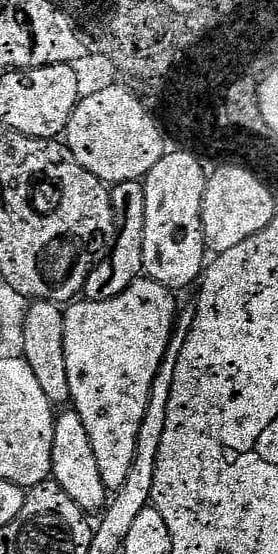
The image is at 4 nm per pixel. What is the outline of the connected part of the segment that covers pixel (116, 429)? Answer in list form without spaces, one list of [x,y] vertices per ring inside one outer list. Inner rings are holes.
[[[140,276],[135,281],[129,283],[127,288],[118,296],[104,299],[101,302],[79,300],[80,302],[74,303],[69,310],[65,309],[62,314],[62,337],[64,340],[64,356],[66,358],[66,376],[68,377],[70,402],[71,405],[76,405],[73,406],[74,413],[82,420],[82,424],[86,426],[86,436],[90,438],[90,444],[94,448],[94,460],[98,460],[98,472],[102,472],[104,486],[109,492],[115,492],[123,486],[124,482],[131,479],[134,474],[132,468],[134,469],[137,465],[136,445],[140,439],[142,420],[146,416],[148,402],[152,398],[152,385],[157,374],[161,373],[162,370],[160,360],[168,348],[168,341],[172,338],[172,325],[176,322],[176,302],[172,299],[172,294],[173,291],[162,283],[156,282],[153,278],[147,276]]]

